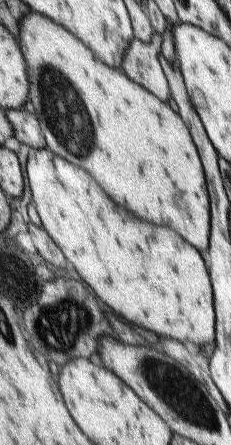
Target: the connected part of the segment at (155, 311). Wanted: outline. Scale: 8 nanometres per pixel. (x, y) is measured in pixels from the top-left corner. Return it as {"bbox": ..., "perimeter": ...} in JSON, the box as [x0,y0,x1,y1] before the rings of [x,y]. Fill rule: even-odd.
{"bbox":[25,148,215,349],"perimeter":[[[47,148],[37,149],[33,156],[30,155],[25,170],[32,200],[45,232],[73,264],[77,274],[93,288],[93,292],[115,315],[155,332],[160,338],[167,337],[181,342],[187,340],[201,349],[215,340],[214,292],[211,292],[210,272],[207,272],[199,250],[177,232],[141,222],[131,212],[121,210],[89,176],[86,169],[63,160]]]}

